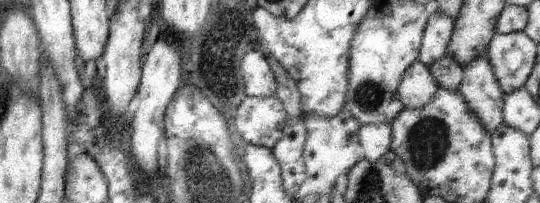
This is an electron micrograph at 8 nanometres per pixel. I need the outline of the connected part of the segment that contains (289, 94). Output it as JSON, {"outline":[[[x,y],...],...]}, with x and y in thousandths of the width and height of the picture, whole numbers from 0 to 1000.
{"outline":[[[489,266],[489,276],[500,310],[509,365],[513,414],[509,478],[526,517],[526,542],[530,542],[533,581],[548,581],[548,591],[559,586],[561,552],[559,532],[556,532],[557,463],[548,404],[544,404],[544,389],[533,365],[533,350],[522,315],[511,305],[500,266]]]}

